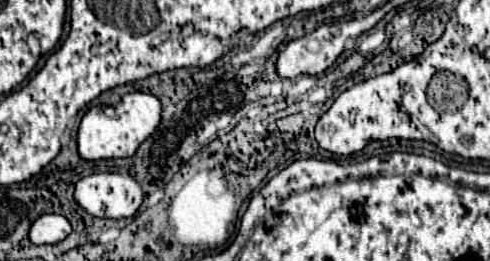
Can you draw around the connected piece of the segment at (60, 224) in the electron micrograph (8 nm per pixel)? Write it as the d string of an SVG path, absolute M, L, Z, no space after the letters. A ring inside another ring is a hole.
M40 215L30 231L28 231L28 239L34 245L46 245L46 243L58 243L62 241L68 233L72 231L70 223L66 217L62 215Z

